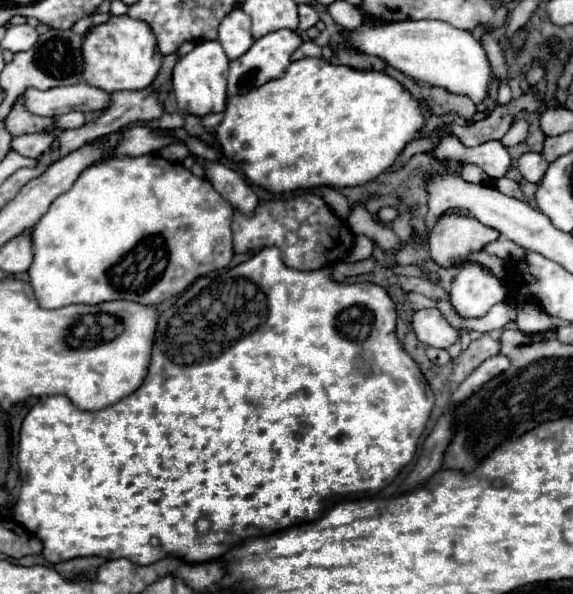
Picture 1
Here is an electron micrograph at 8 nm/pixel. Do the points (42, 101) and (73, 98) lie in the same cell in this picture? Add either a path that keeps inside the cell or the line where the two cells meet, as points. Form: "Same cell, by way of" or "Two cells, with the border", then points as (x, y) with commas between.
Same cell, by way of (58, 96)

